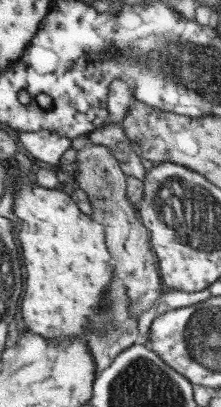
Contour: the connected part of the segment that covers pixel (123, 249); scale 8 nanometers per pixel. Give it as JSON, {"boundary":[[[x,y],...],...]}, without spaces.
{"boundary":[[[88,144],[76,151],[75,163],[79,189],[87,194],[91,204],[90,215],[95,223],[103,226],[105,247],[108,249],[114,275],[125,285],[125,291],[131,299],[129,315],[135,319],[153,307],[159,299],[159,293],[166,290],[157,271],[157,257],[150,248],[149,234],[139,221],[136,208],[126,198],[126,175],[120,170],[119,162],[103,145]]]}

